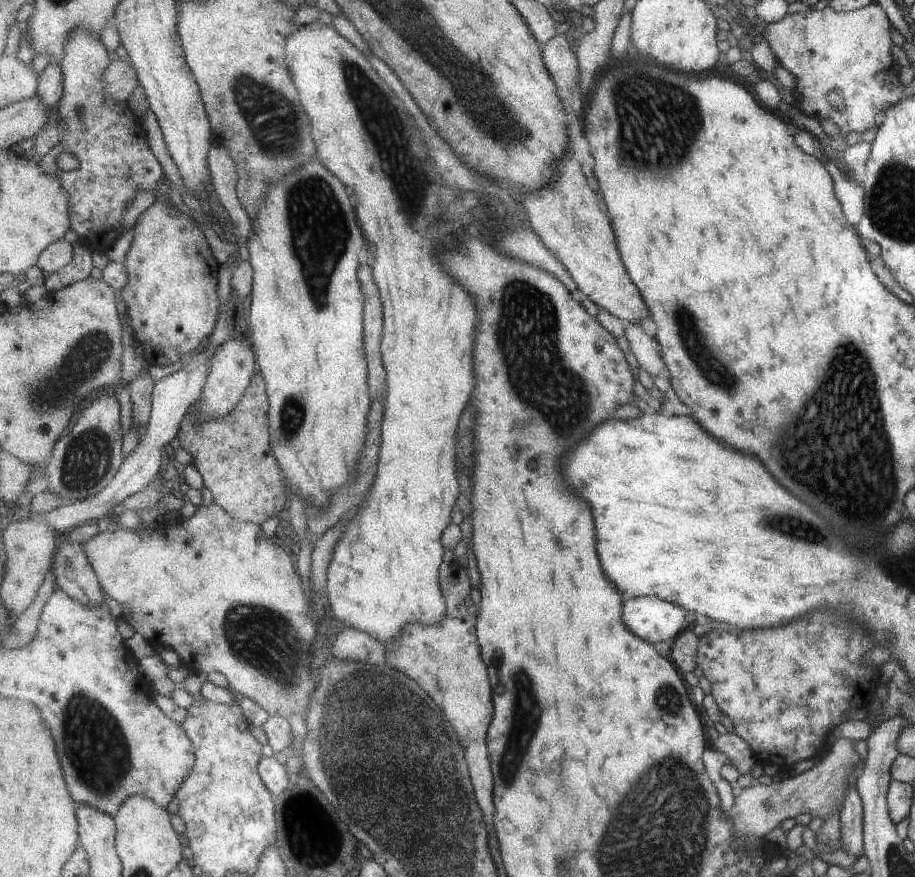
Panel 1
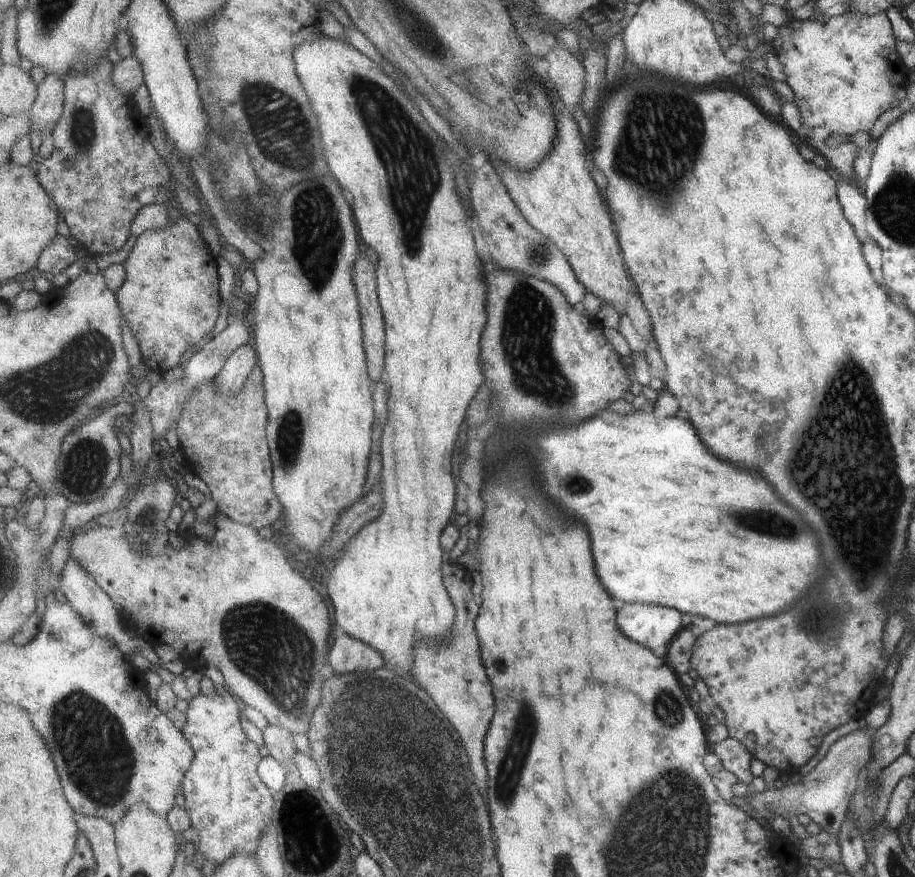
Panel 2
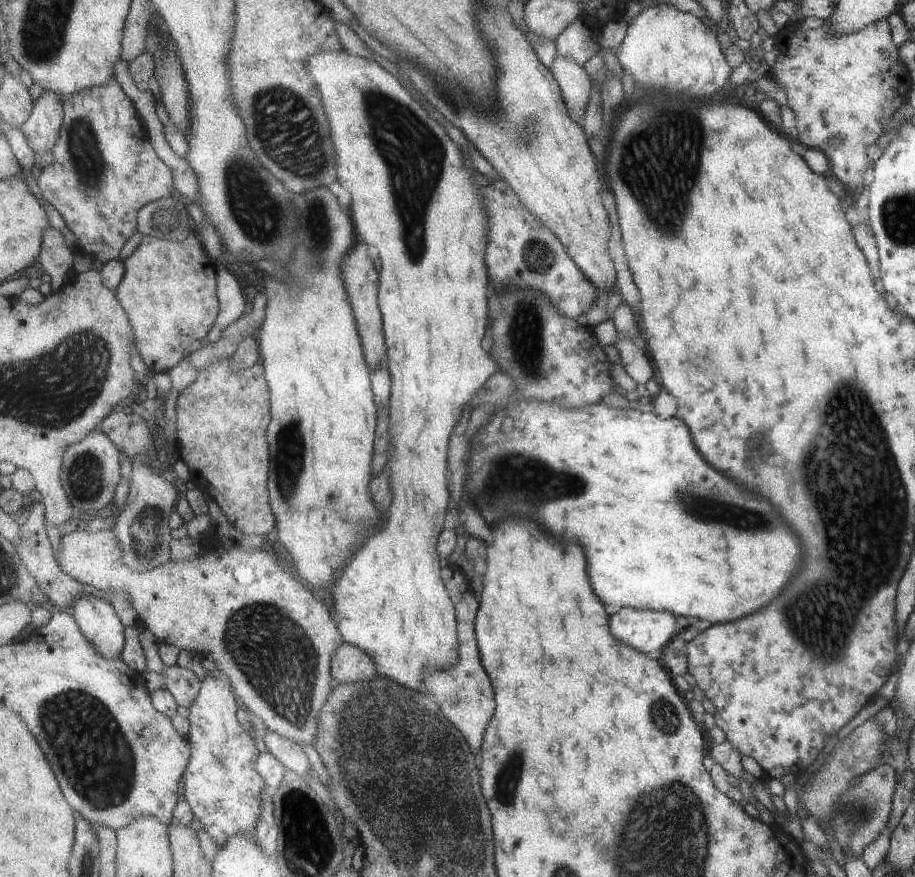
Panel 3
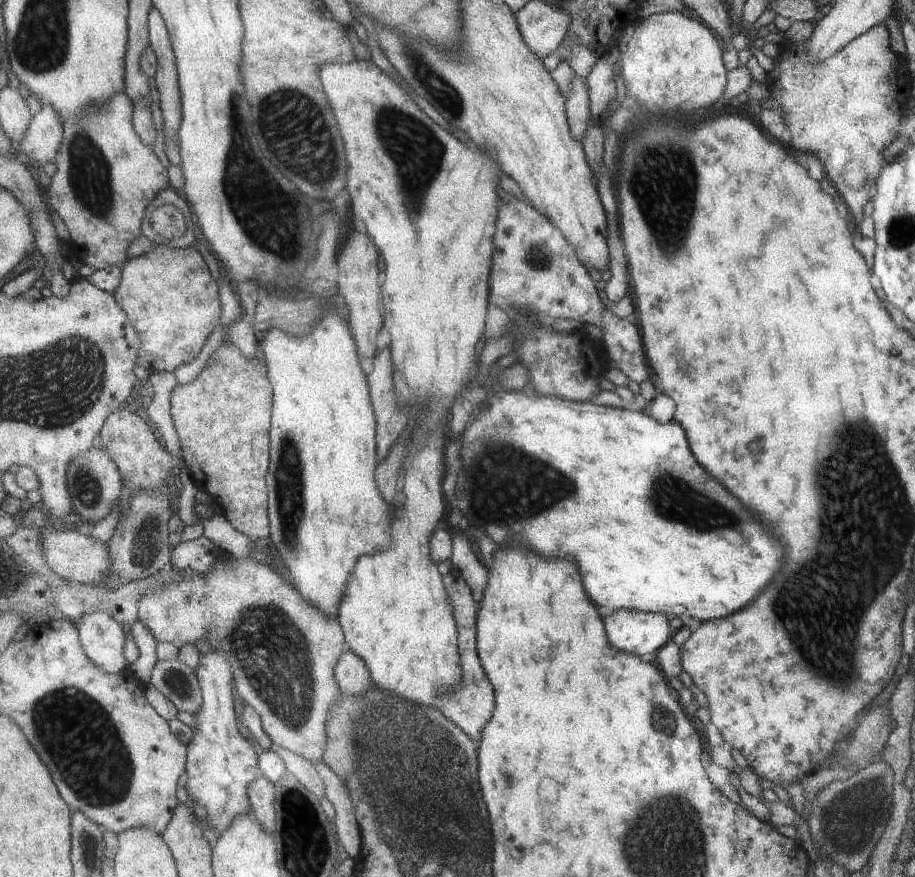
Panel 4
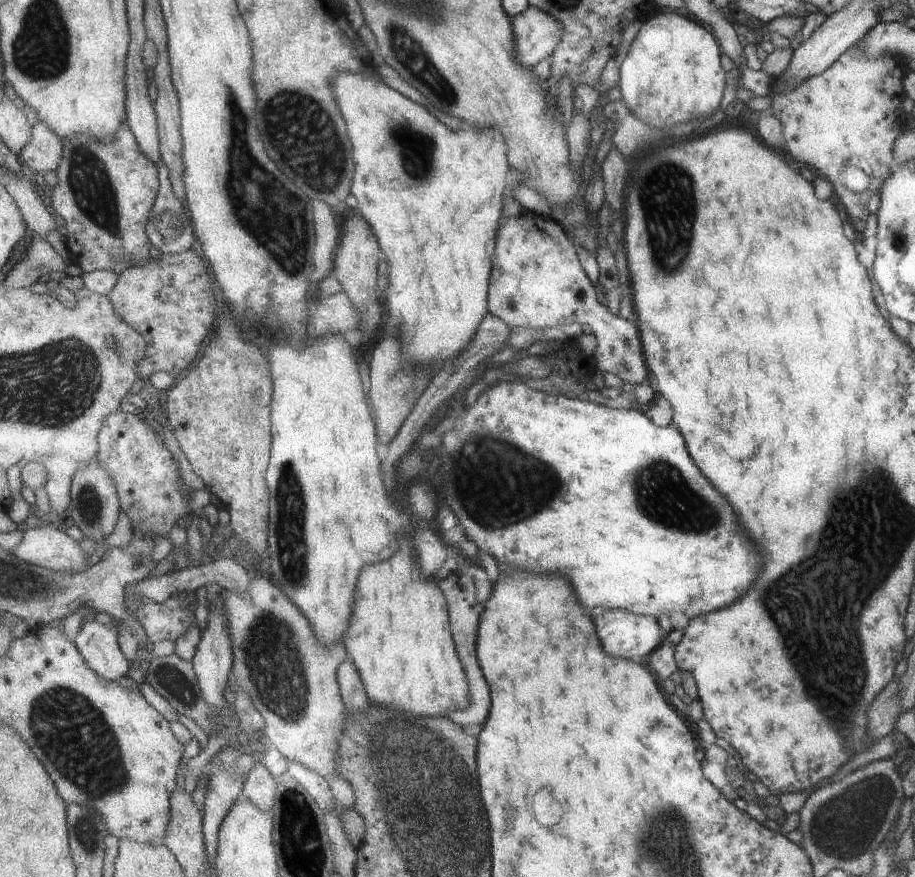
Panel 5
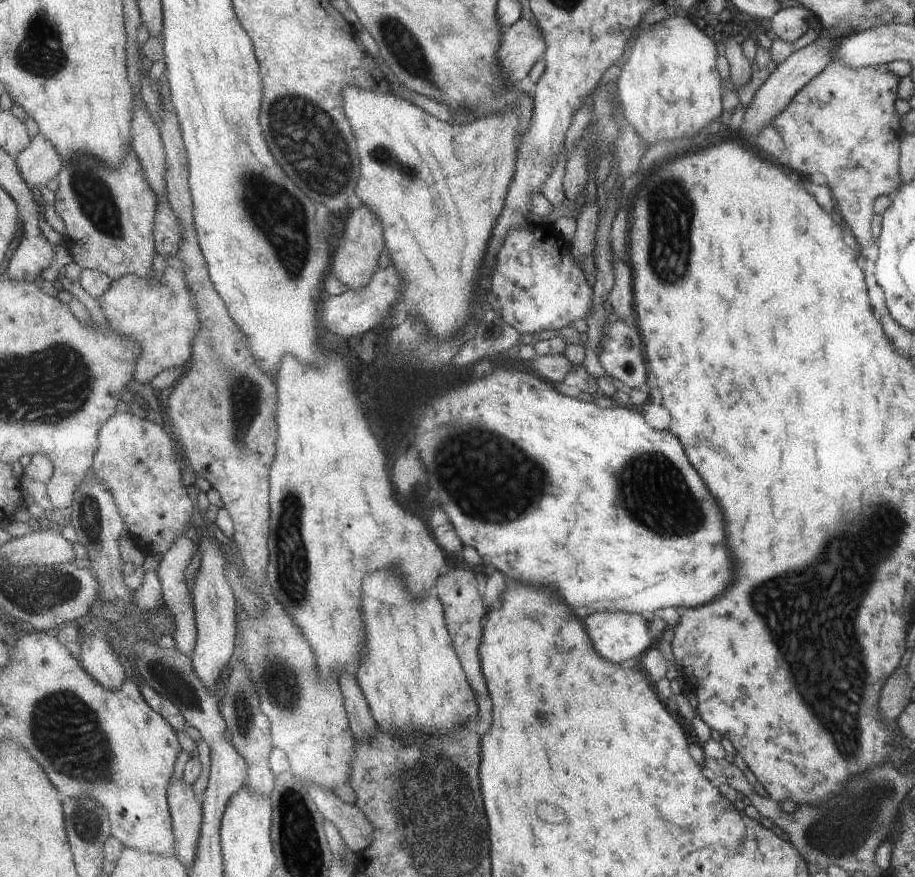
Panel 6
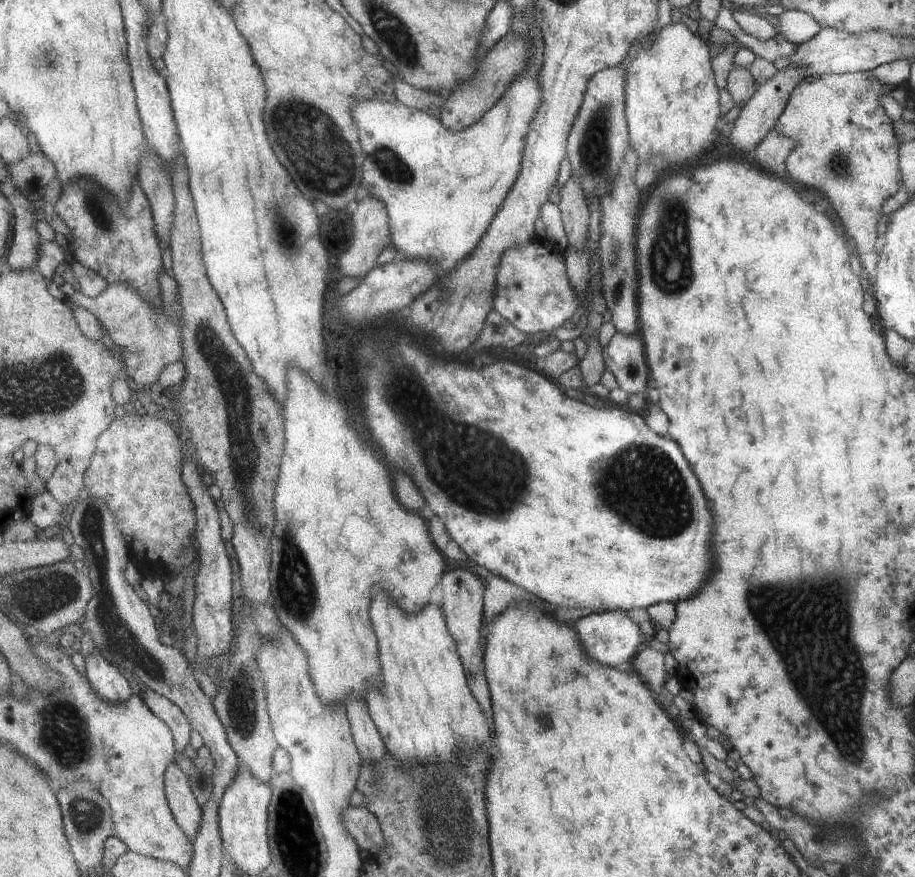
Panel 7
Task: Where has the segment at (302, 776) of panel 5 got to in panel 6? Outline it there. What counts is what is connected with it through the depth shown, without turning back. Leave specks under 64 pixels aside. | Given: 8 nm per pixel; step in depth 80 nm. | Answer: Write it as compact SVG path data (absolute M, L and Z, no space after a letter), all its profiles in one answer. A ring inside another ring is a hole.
M303 784L310 790L325 818L336 826L351 851L361 854L373 844L372 822L356 804L346 803L339 795L324 787Z

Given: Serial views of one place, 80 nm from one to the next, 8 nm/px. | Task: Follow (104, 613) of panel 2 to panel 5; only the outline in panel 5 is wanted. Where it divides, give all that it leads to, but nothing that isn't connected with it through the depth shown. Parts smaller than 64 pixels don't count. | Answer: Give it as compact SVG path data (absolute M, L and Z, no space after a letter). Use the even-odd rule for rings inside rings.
M87 622L75 643L88 665L105 680L129 676L129 662L119 646L115 628L99 622Z

